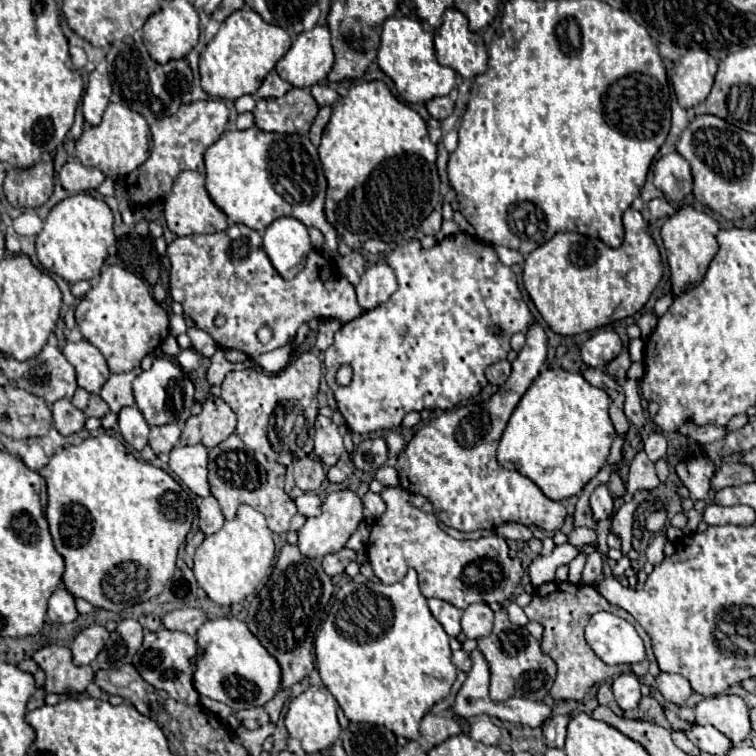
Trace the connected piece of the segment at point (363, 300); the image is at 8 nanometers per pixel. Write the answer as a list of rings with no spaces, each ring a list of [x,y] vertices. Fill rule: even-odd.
[[[378,262],[370,266],[364,276],[360,278],[360,284],[356,286],[358,304],[364,310],[372,310],[378,304],[386,302],[398,288],[396,274],[386,262]]]

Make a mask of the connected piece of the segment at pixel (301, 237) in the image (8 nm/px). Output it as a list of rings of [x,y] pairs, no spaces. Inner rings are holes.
[[[278,218],[264,232],[264,252],[284,280],[292,280],[312,250],[308,228],[296,218]]]

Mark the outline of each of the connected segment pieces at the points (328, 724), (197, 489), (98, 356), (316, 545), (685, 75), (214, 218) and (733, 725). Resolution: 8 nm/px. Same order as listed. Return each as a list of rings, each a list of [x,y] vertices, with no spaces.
[[[310,686],[306,692],[302,692],[290,702],[284,724],[288,728],[290,738],[296,738],[306,754],[322,752],[326,748],[332,748],[332,744],[340,738],[340,724],[336,718],[336,710],[338,702],[324,686]]]
[[[202,444],[196,446],[176,446],[170,452],[172,472],[198,496],[206,498],[210,494],[208,486],[208,450]]]
[[[82,340],[78,344],[66,342],[62,352],[66,360],[76,368],[78,386],[90,394],[100,394],[100,388],[110,376],[110,370],[102,352],[88,340]]]
[[[346,488],[346,490],[330,492],[322,502],[322,514],[318,518],[308,518],[306,524],[298,530],[298,548],[308,558],[318,558],[330,552],[338,552],[340,548],[346,546],[348,538],[356,532],[362,520],[364,520],[362,498],[354,490]]]
[[[692,50],[674,62],[672,86],[682,108],[704,102],[712,90],[718,62],[708,52]]]
[[[184,170],[176,176],[172,192],[166,198],[164,204],[164,218],[168,228],[176,236],[190,236],[190,234],[214,234],[228,228],[228,218],[216,208],[216,204],[210,200],[206,188],[204,188],[204,174],[196,174],[192,170]]]
[[[718,694],[704,698],[702,702],[696,704],[694,712],[698,724],[712,724],[728,740],[732,740],[734,746],[742,744],[752,730],[748,718],[748,706],[740,696]]]

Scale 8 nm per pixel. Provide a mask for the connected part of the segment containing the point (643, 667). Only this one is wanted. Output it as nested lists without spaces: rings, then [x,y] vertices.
[[[548,582],[534,590],[532,602],[524,608],[528,620],[536,620],[544,626],[542,636],[542,650],[556,662],[558,676],[550,690],[550,696],[554,700],[582,700],[590,688],[614,674],[620,672],[634,672],[636,676],[644,676],[648,672],[650,660],[654,660],[654,654],[648,652],[648,658],[640,664],[624,664],[624,666],[608,666],[604,664],[594,650],[584,642],[584,626],[590,620],[590,614],[600,610],[610,610],[612,606],[604,596],[598,594],[594,586],[586,584],[570,584],[570,582]]]

